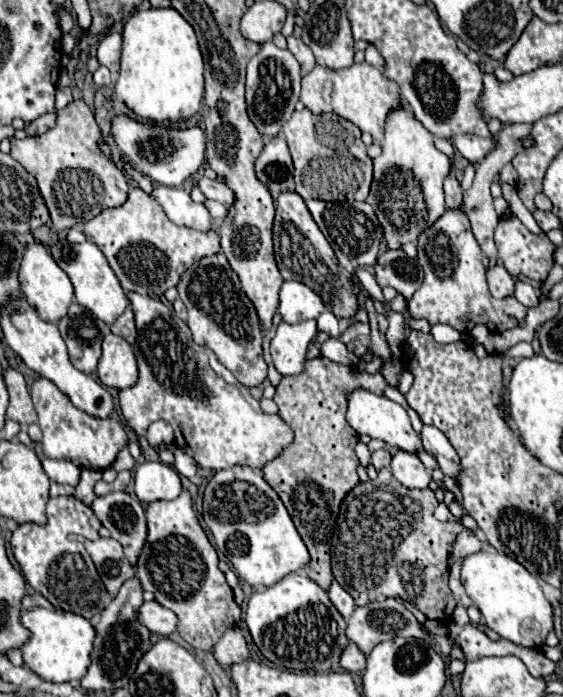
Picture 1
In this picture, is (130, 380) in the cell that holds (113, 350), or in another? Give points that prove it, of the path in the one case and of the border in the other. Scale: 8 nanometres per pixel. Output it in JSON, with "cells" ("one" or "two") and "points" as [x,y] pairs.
{"cells":"one","points":[[118,361]]}

